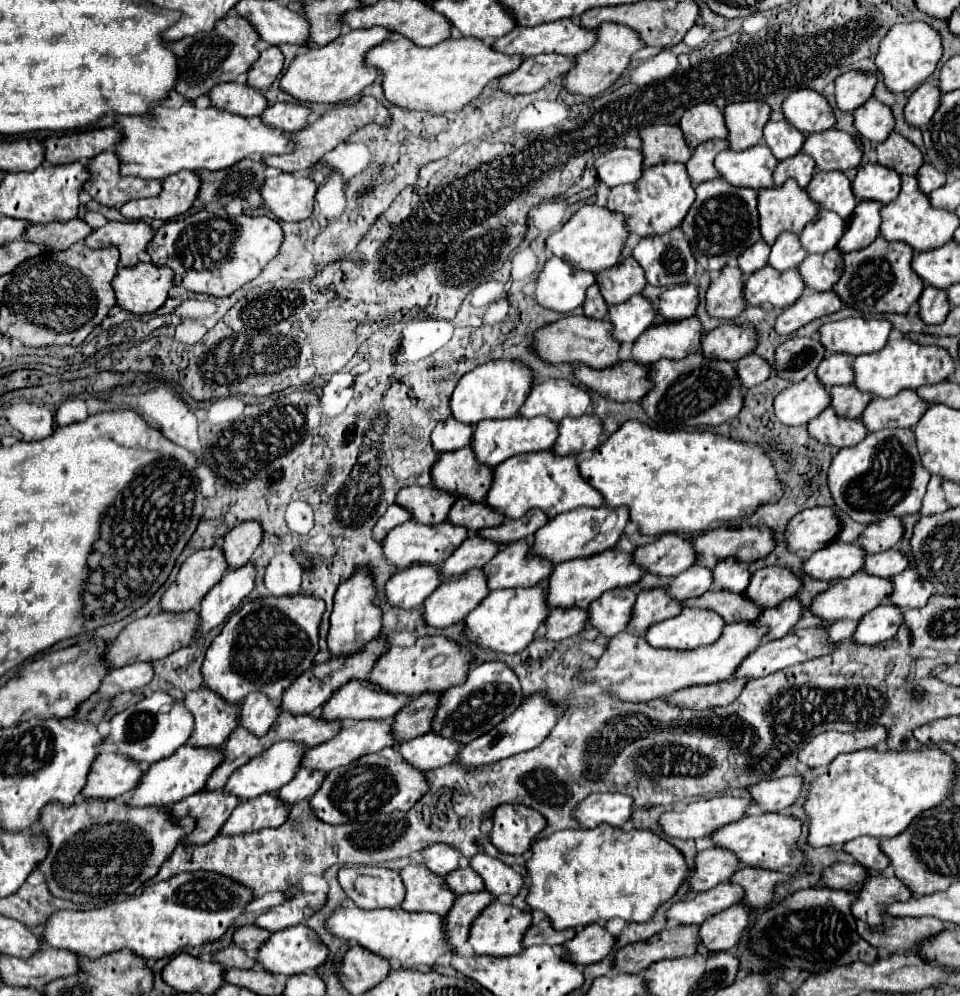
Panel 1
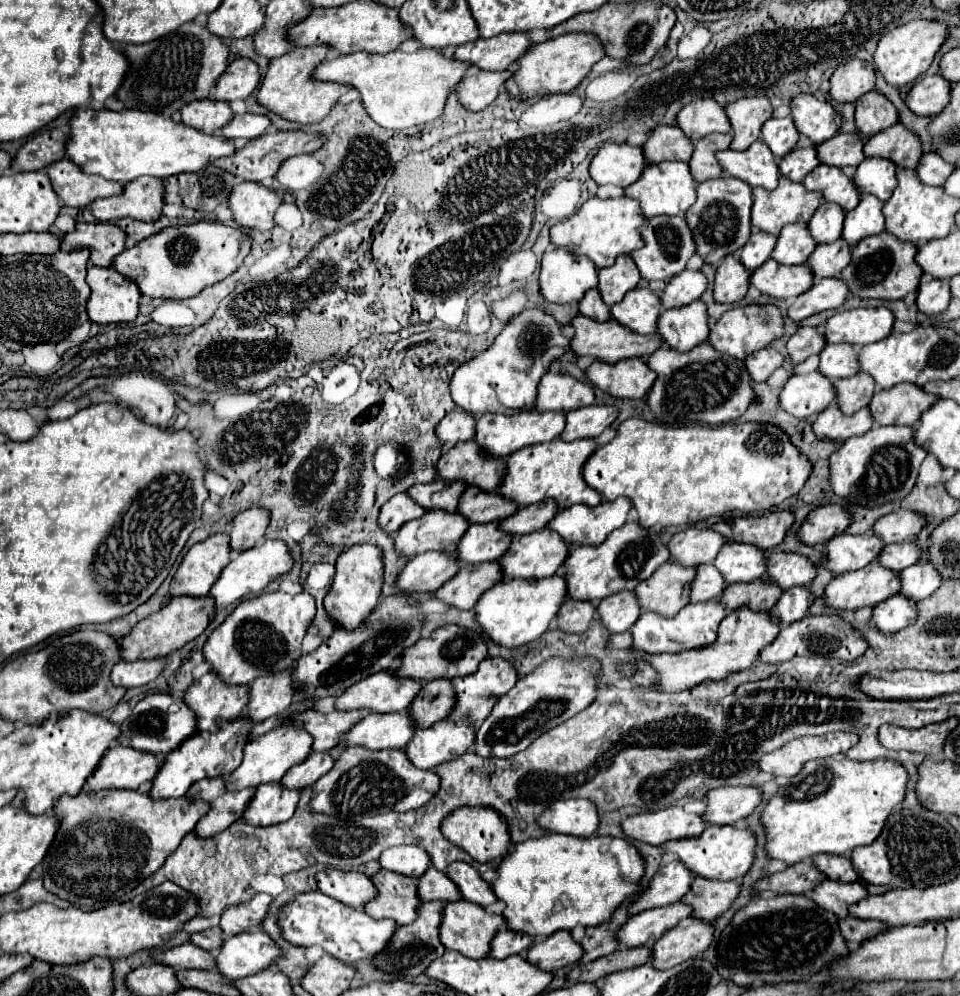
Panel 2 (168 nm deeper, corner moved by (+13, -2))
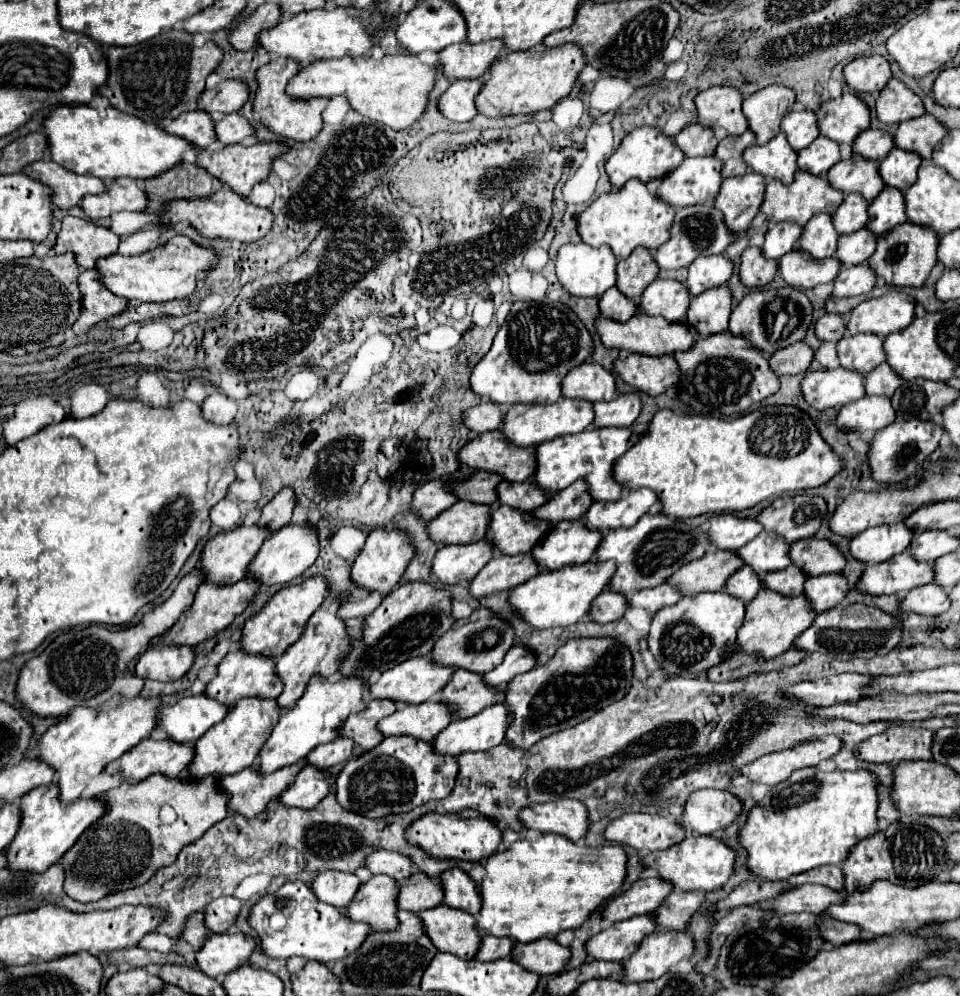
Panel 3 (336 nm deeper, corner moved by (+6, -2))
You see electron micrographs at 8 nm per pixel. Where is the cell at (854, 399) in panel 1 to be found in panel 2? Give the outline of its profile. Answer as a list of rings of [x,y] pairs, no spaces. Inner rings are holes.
[[[859,371],[853,377],[835,381],[837,389],[837,403],[845,415],[853,415],[861,407],[867,407],[871,403],[871,397],[875,393],[875,383],[871,375],[865,375]]]

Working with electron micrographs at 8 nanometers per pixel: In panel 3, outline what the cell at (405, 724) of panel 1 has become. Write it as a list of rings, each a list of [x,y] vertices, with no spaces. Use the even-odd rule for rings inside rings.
[[[456,669],[452,679],[440,691],[440,701],[452,709],[452,719],[466,719],[496,703],[496,691],[480,683],[480,675]]]

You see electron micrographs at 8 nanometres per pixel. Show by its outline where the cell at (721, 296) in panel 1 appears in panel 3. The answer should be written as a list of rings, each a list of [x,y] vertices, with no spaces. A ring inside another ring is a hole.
[[[746,249],[740,261],[740,283],[748,289],[766,287],[776,275],[776,261],[768,261],[760,255],[760,249]]]

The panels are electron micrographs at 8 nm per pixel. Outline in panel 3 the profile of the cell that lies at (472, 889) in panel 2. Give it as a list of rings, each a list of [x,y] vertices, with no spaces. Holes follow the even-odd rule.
[[[452,867],[442,875],[444,903],[480,917],[480,891],[478,883],[460,867]]]

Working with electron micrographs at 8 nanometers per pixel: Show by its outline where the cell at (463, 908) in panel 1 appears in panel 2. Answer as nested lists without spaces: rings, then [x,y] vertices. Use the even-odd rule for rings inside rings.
[[[437,901],[421,903],[421,907],[417,907],[417,919],[411,925],[397,927],[397,931],[391,937],[385,951],[381,951],[381,955],[375,955],[373,959],[369,959],[371,965],[383,973],[391,973],[397,977],[421,975],[431,965],[431,961],[439,959],[445,953],[445,947],[439,941],[439,929],[437,929],[441,923],[441,909],[443,909],[443,903],[437,903]]]

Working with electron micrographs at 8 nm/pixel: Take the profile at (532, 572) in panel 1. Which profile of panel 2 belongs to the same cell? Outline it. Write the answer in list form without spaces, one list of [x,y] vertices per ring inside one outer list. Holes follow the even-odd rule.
[[[547,527],[513,539],[509,551],[499,559],[507,579],[541,579],[559,571],[569,555],[569,545]]]

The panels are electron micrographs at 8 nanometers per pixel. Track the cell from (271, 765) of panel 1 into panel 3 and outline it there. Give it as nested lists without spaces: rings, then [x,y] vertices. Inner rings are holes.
[[[312,679],[312,685],[308,685],[308,691],[298,699],[298,703],[284,711],[276,727],[272,729],[270,739],[264,743],[258,755],[258,773],[274,773],[282,767],[294,765],[300,759],[304,759],[314,747],[322,743],[330,743],[336,739],[336,727],[354,711],[364,709],[364,685],[362,679]]]

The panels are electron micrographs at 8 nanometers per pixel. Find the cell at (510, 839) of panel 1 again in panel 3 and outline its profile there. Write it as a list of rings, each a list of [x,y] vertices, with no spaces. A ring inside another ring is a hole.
[[[460,811],[460,813],[428,813],[422,815],[420,821],[412,823],[406,831],[406,839],[410,843],[418,843],[430,855],[442,859],[466,859],[466,861],[482,861],[494,855],[502,843],[502,831],[492,819],[476,813],[476,811]]]

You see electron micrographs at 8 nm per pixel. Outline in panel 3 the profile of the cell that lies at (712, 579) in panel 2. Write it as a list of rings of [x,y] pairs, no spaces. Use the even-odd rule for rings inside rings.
[[[740,567],[734,575],[728,577],[726,585],[724,585],[724,591],[732,597],[738,597],[742,599],[744,603],[748,603],[758,591],[762,589],[762,583],[760,583],[760,575],[756,575],[750,567]]]

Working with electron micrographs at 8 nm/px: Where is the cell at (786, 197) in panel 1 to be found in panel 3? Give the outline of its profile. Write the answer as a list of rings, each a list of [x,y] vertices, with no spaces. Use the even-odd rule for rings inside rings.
[[[800,171],[800,173],[796,173],[796,177],[794,177],[794,181],[790,185],[782,185],[776,179],[770,181],[766,185],[766,195],[764,195],[764,203],[762,203],[760,211],[764,211],[768,221],[772,221],[772,223],[792,221],[796,225],[804,225],[816,213],[832,215],[836,211],[836,207],[842,203],[842,199],[844,199],[844,195],[840,191],[832,189],[826,179],[808,175],[806,171]]]

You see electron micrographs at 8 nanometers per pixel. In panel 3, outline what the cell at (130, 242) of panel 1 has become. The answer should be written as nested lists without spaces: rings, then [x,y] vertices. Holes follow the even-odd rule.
[[[64,217],[54,251],[68,253],[72,249],[82,269],[94,269],[98,259],[114,255],[118,251],[118,241],[118,235],[108,227],[94,225],[88,219]]]

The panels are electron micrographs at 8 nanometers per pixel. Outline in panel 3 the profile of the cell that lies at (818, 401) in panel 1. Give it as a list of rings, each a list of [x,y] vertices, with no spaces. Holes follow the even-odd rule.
[[[836,367],[830,371],[808,371],[802,379],[802,395],[818,411],[840,409],[842,405],[864,397],[864,377],[856,371]]]

